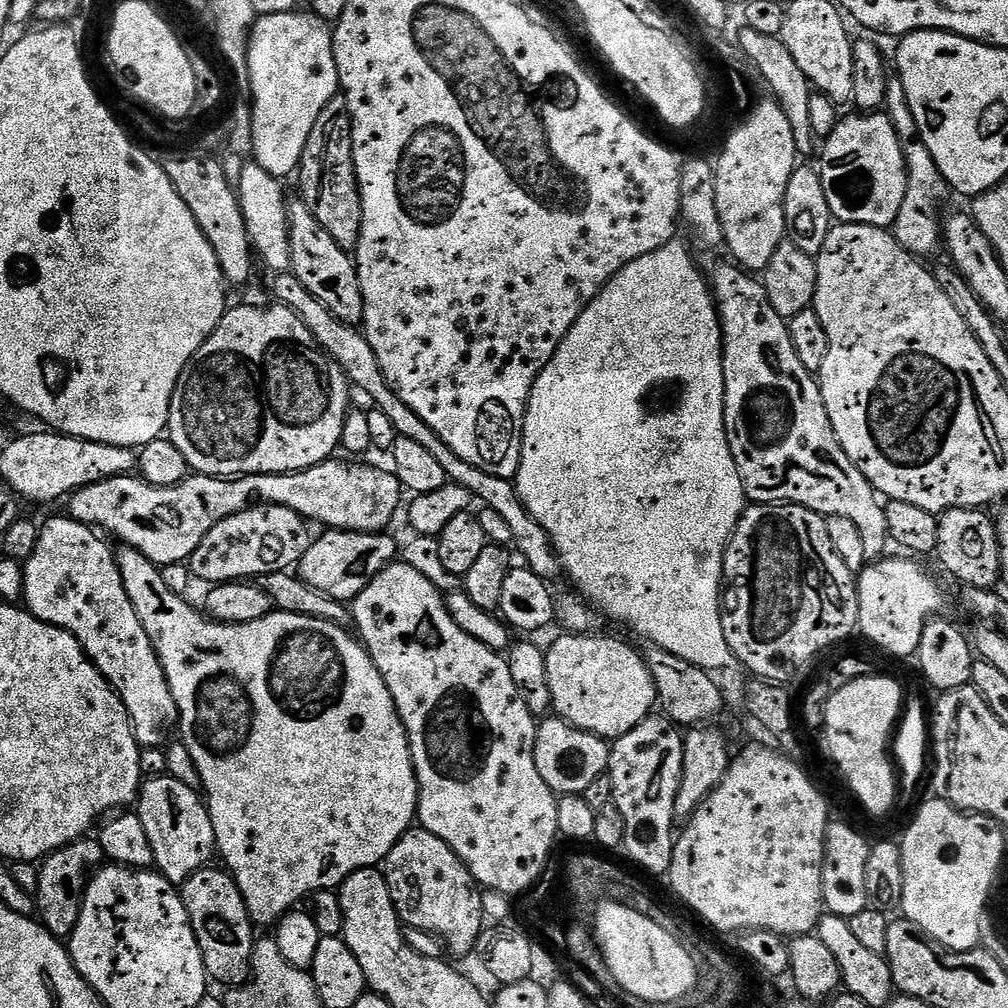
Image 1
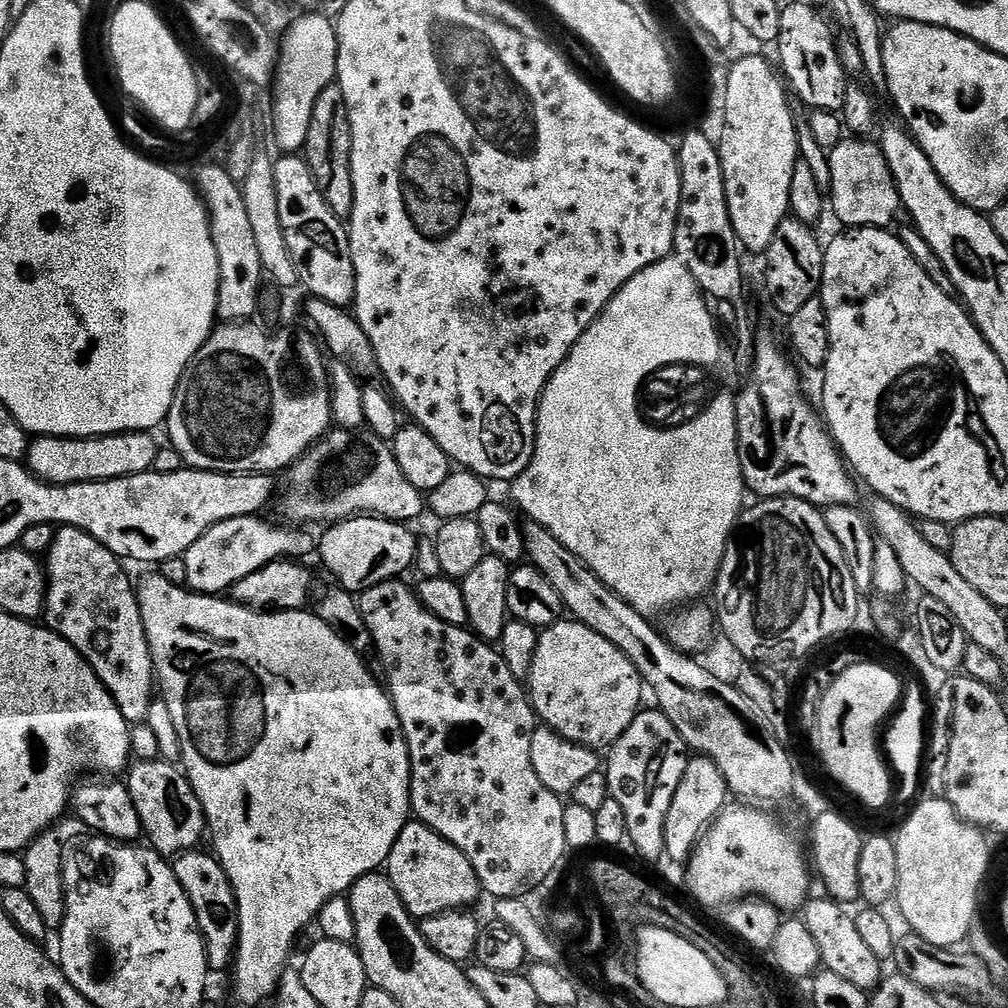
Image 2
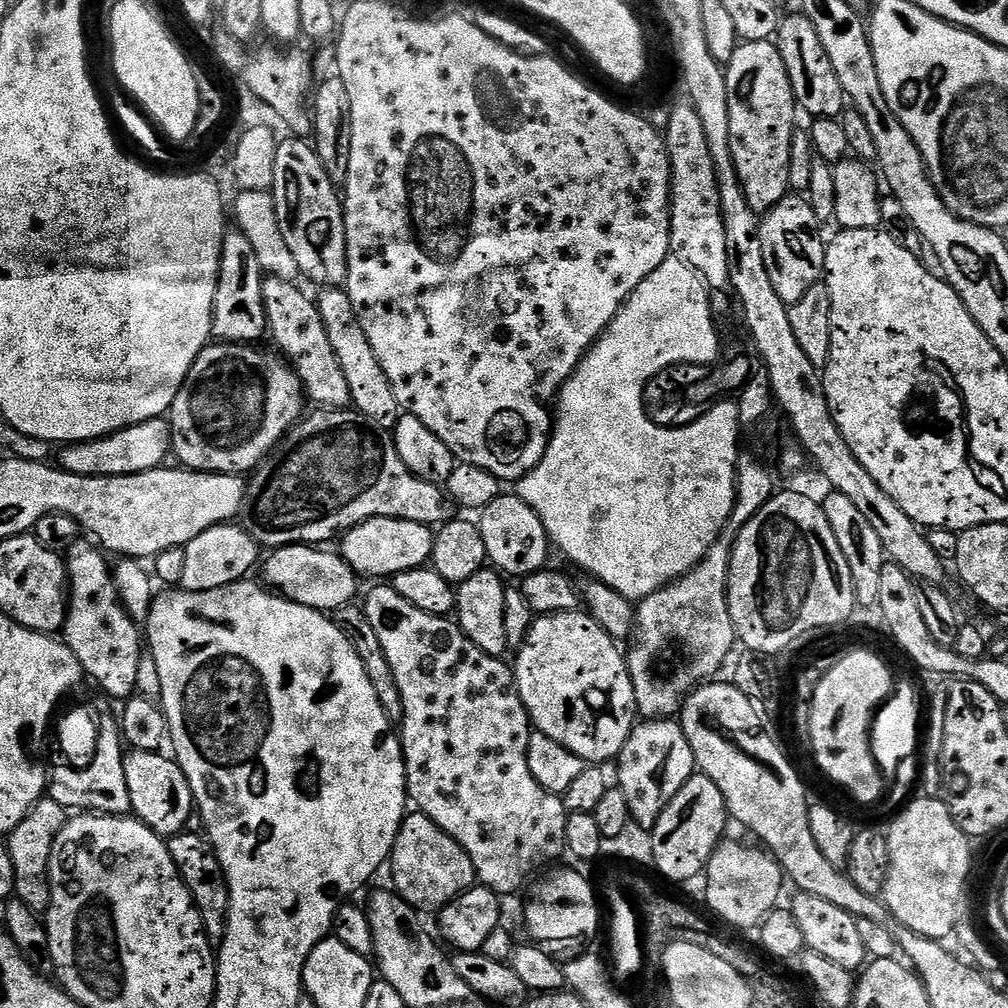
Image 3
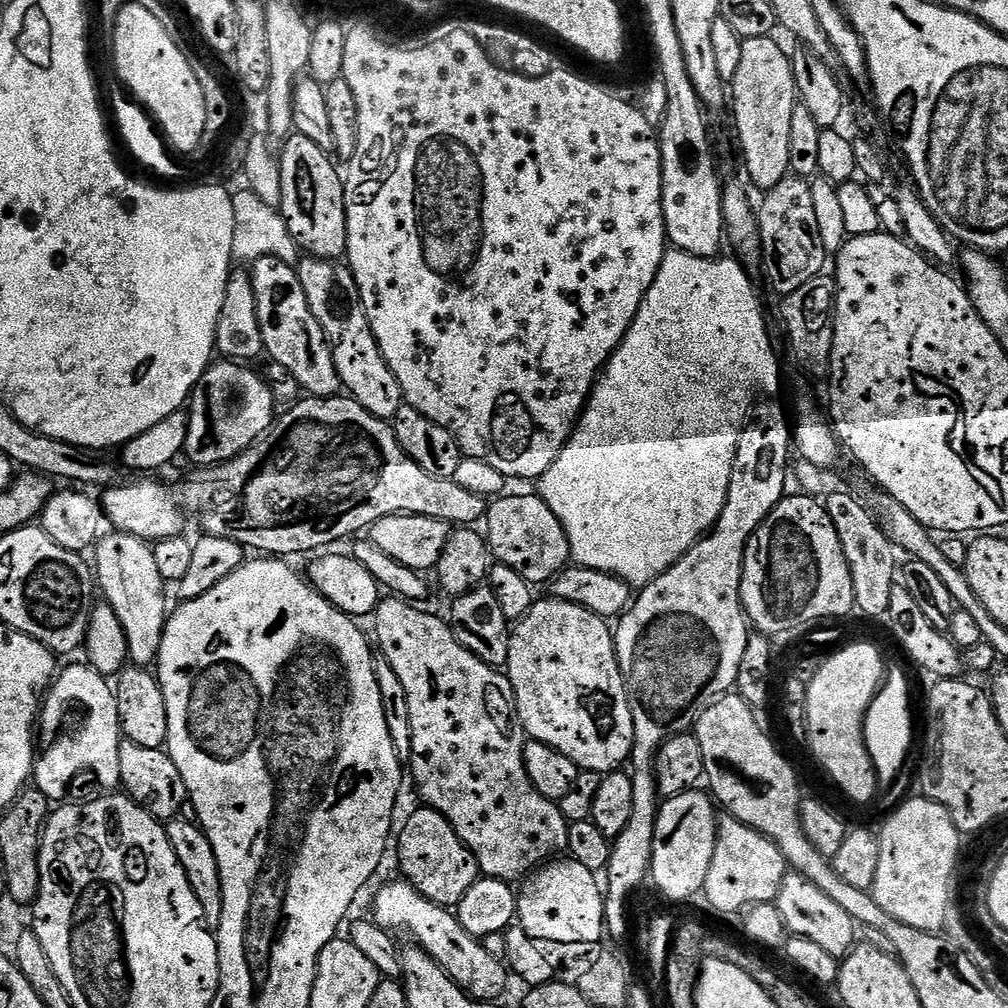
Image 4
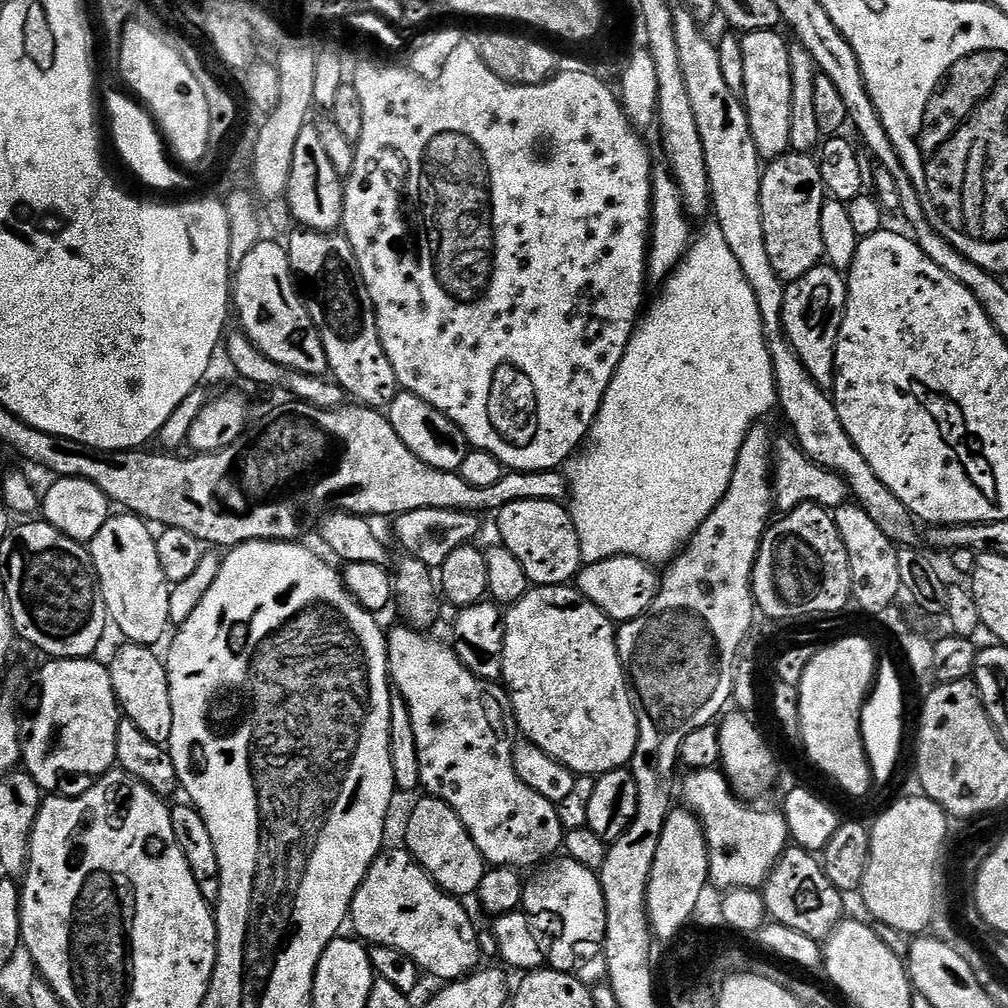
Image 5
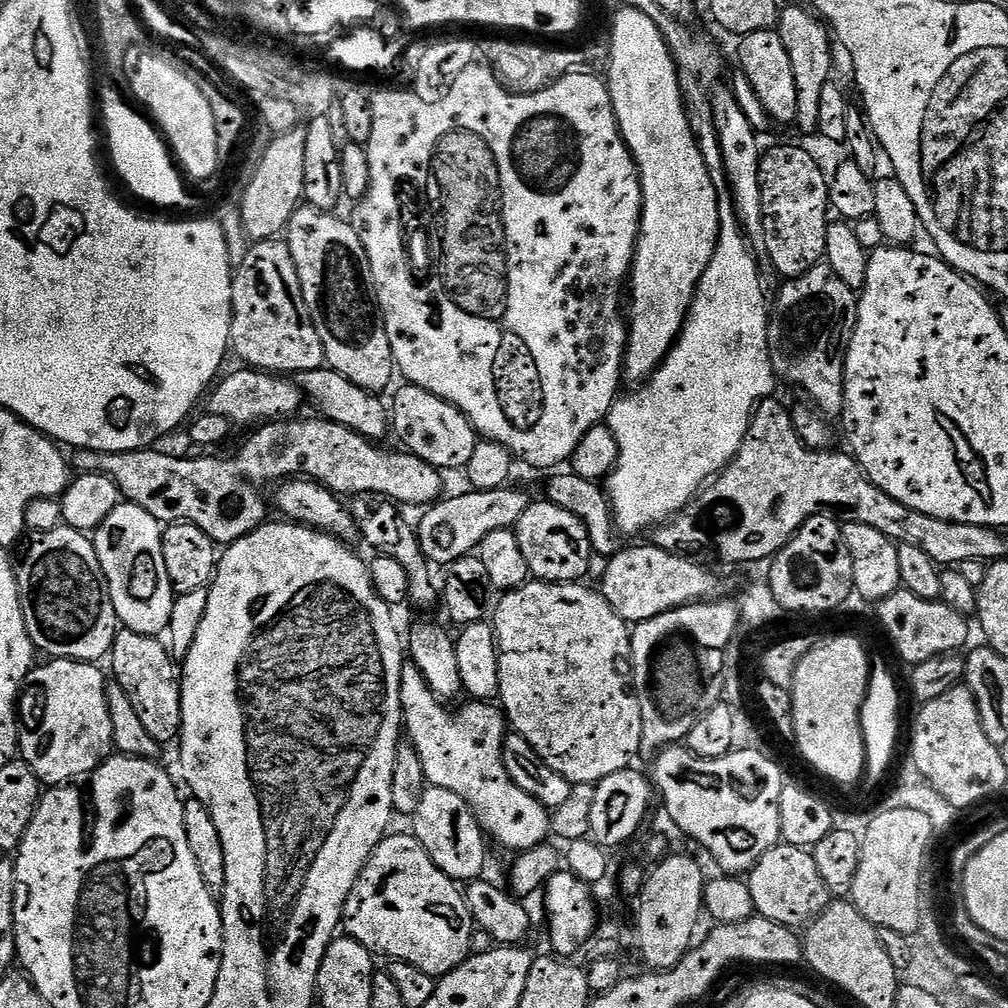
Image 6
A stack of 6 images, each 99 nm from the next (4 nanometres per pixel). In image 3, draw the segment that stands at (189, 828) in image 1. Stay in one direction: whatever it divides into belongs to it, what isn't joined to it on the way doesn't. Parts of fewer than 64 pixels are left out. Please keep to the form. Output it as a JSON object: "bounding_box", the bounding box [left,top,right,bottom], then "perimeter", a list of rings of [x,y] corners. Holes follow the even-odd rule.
{"bounding_box":[124,751,194,838],"perimeter":[[[129,751],[124,758],[126,783],[129,787],[131,811],[135,819],[159,836],[171,838],[185,831],[194,820],[194,801],[190,782],[186,782],[186,774],[182,774],[179,764],[171,755],[164,756],[163,751],[137,752]]]}

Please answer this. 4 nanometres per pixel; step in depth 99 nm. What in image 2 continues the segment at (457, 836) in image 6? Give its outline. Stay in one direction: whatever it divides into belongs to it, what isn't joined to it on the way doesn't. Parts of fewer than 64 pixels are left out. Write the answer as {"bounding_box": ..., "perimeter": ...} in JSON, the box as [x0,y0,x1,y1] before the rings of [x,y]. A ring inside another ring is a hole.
{"bounding_box":[386,822,482,918],"perimeter":[[[410,822],[398,834],[398,842],[394,842],[392,852],[386,861],[388,880],[398,890],[398,898],[406,906],[408,913],[414,918],[442,915],[467,909],[482,896],[480,879],[474,874],[474,866],[446,838],[442,838],[430,826],[419,822]]]}

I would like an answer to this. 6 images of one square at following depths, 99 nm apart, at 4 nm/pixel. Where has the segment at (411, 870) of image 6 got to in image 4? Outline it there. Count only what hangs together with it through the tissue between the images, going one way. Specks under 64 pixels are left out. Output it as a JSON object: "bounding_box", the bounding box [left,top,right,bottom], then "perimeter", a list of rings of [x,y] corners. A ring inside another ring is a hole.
{"bounding_box":[374,878,510,1002],"perimeter":[[[396,878],[393,884],[388,884],[376,896],[376,913],[374,919],[377,924],[389,930],[405,928],[413,936],[415,943],[446,970],[446,974],[462,991],[468,993],[473,1000],[487,1002],[496,1000],[508,988],[510,969],[504,960],[494,958],[490,950],[484,948],[479,939],[471,936],[462,925],[455,911],[444,908],[441,904],[430,902],[403,878]]]}

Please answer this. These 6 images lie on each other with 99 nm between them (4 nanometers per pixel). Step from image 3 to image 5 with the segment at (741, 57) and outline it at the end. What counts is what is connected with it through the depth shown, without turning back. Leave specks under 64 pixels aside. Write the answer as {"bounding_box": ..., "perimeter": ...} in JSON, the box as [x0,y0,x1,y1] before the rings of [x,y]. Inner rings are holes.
{"bounding_box":[740,31,792,162],"perimeter":[[[779,31],[746,32],[743,33],[740,45],[746,66],[746,86],[742,97],[744,108],[748,112],[750,134],[754,146],[758,150],[761,161],[771,162],[783,156],[790,149],[790,98],[792,97],[792,83],[790,82],[789,41],[780,37]]]}

